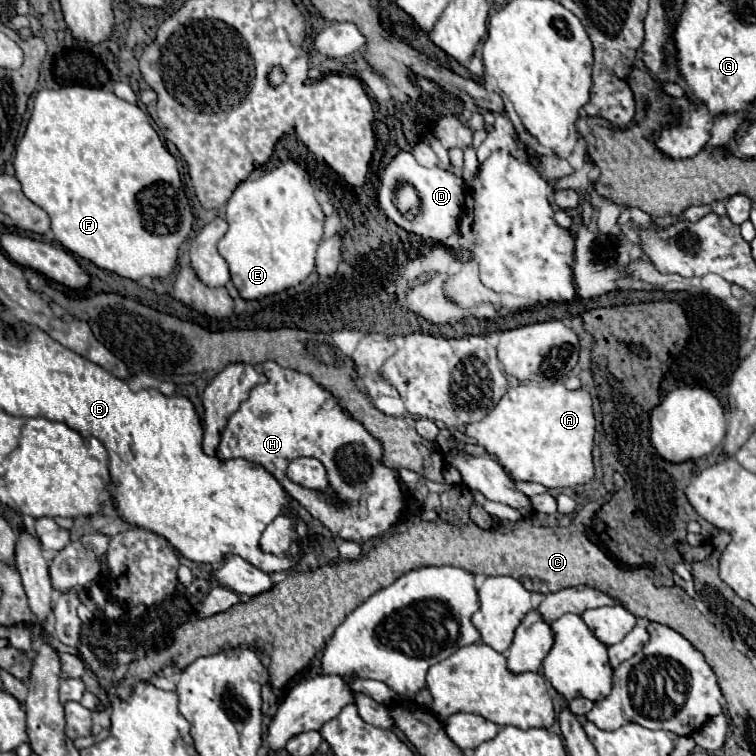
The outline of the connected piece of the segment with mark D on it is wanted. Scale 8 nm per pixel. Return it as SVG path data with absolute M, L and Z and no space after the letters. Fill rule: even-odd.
M399 152L391 164L385 168L383 176L381 176L381 186L379 186L379 208L387 214L389 220L393 220L397 226L401 226L407 232L413 232L417 236L423 238L431 238L431 240L447 240L449 236L453 236L459 228L461 222L461 212L463 212L463 202L465 202L465 192L463 192L463 178L455 176L451 170L427 170L423 166L419 166L413 158L413 154L407 152ZM399 184L411 184L419 198L421 198L421 212L415 216L415 220L407 220L403 218L403 214L397 210L397 206L393 204L393 196L395 190L399 188Z

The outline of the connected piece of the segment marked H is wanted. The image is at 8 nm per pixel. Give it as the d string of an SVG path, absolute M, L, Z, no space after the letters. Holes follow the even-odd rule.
M265 362L261 370L267 376L267 384L255 386L251 396L229 418L217 448L217 458L245 458L263 466L291 498L343 540L365 544L371 538L385 534L400 520L405 502L397 472L381 464L381 444L377 444L357 420L345 416L337 400L333 400L325 388L313 384L311 376L281 368L275 362ZM301 456L323 462L331 490L345 502L343 508L335 508L325 496L301 488L285 476L289 462Z

